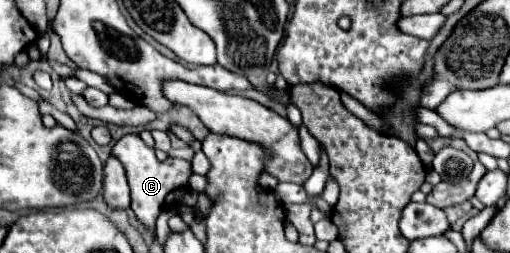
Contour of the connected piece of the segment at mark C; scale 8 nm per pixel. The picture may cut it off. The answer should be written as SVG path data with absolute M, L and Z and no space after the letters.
M125 135L115 145L111 155L115 155L127 173L127 181L131 187L131 209L135 217L149 229L155 231L155 221L165 209L177 207L177 201L183 199L191 191L189 179L193 173L189 161L174 158L174 172L169 171L168 162L161 162L157 159L155 149L148 147L141 141L139 135Z

